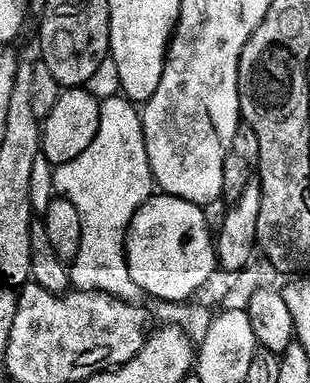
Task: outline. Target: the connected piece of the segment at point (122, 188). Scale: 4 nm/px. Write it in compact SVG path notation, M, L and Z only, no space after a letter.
M124 97L116 98L117 99L109 99L107 101L104 100L104 102L101 103L101 124L99 125L99 133L97 134L97 141L93 143L90 151L83 153L75 161L71 161L67 165L56 168L53 173L54 192L70 202L75 209L85 207L85 226L82 227L82 239L87 239L87 241L93 241L93 239L89 239L89 207L135 207L138 210L141 207L144 207L155 195L153 170L149 164L149 158L147 157L147 145L145 144L145 134L143 133L143 125L141 124L141 111L138 110L134 104L130 103L128 99Z

